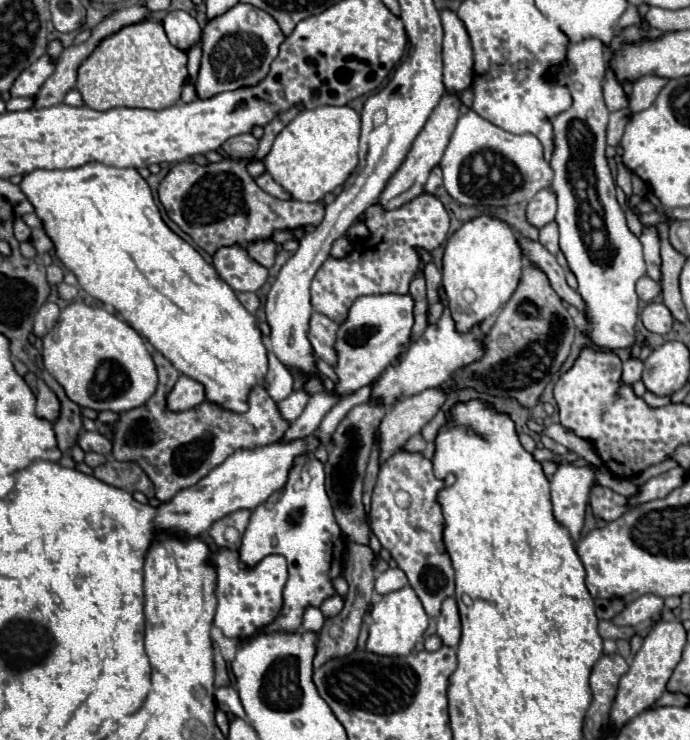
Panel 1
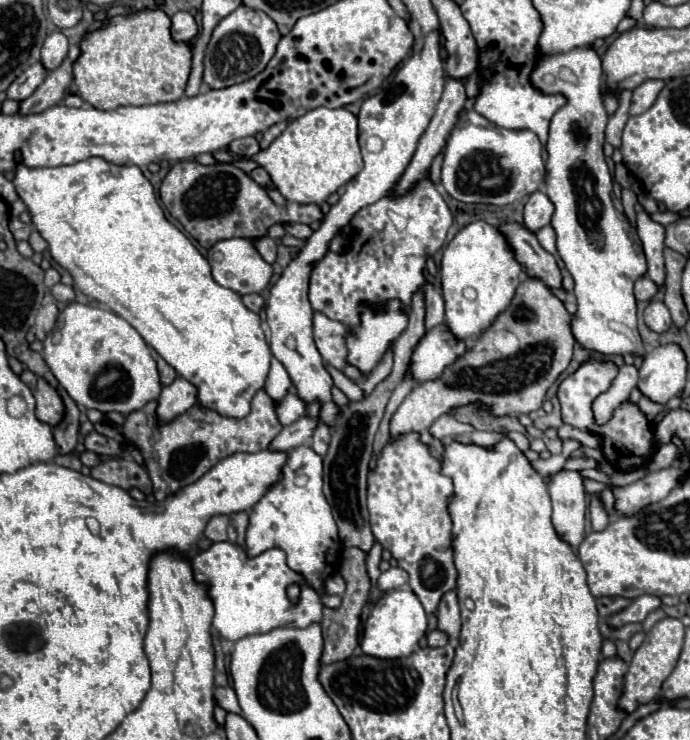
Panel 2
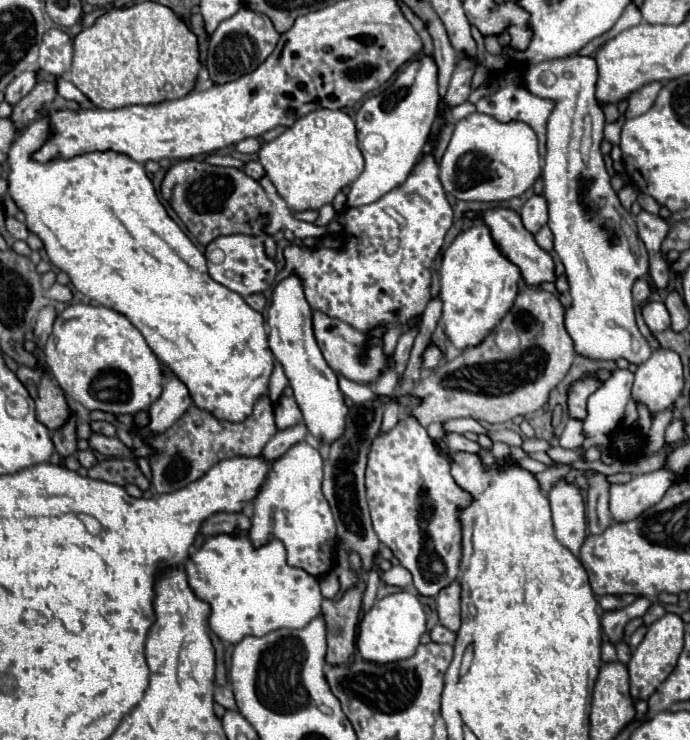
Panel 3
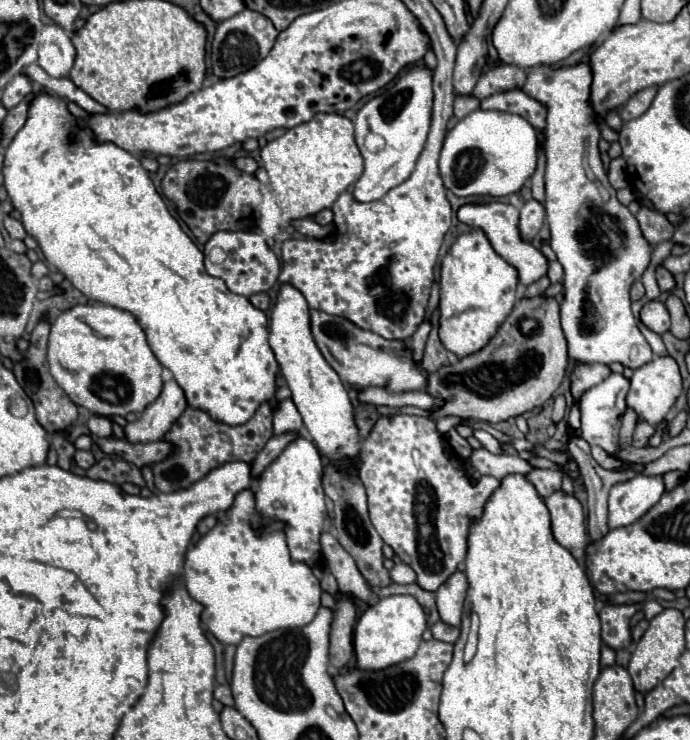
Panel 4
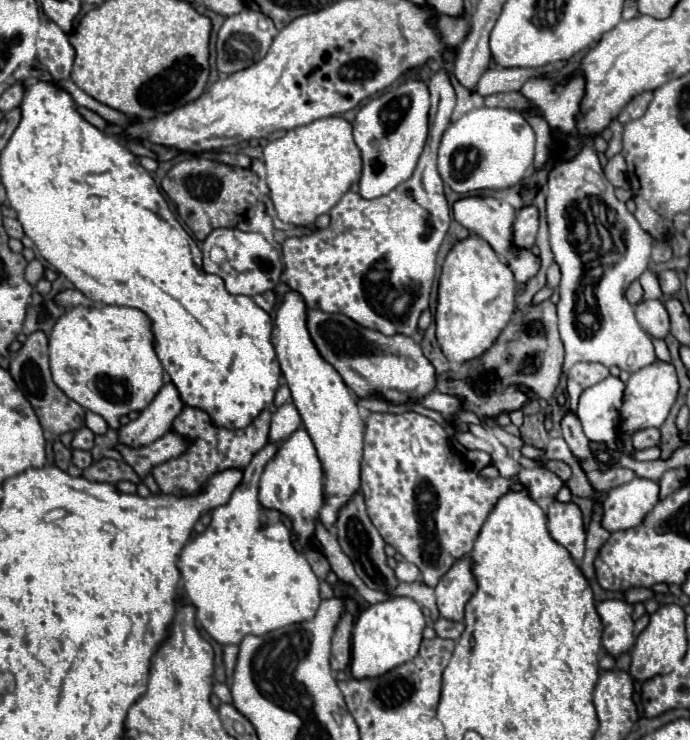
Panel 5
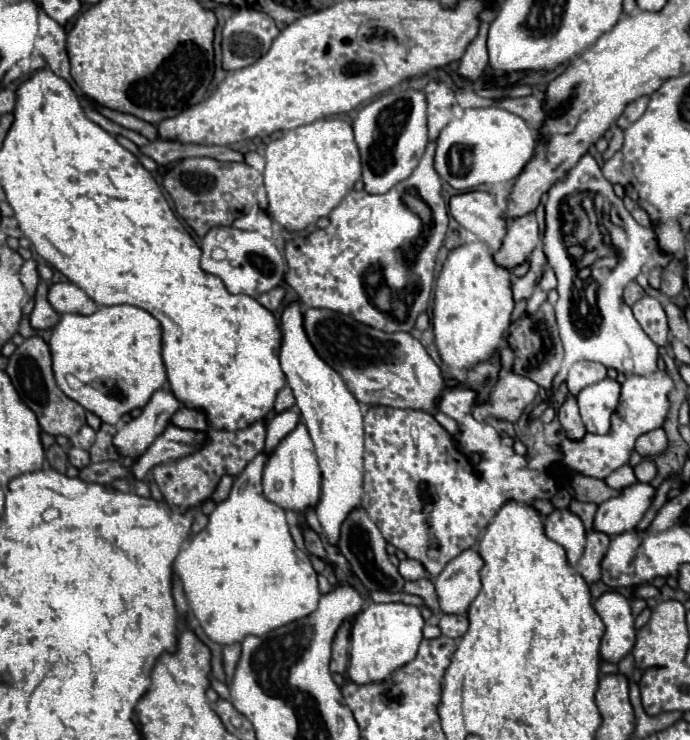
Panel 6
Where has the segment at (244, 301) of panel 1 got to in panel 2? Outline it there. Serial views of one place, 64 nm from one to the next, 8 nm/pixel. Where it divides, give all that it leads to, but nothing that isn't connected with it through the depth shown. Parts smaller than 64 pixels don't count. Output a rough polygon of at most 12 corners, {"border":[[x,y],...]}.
{"border":[[244,294],[242,302],[252,312],[260,312],[264,298],[260,294]]}

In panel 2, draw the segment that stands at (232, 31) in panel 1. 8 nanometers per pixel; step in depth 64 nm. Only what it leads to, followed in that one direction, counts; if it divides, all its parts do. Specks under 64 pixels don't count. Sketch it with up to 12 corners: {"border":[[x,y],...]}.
{"border":[[238,6],[212,32],[202,82],[250,80],[280,38],[264,12]]}

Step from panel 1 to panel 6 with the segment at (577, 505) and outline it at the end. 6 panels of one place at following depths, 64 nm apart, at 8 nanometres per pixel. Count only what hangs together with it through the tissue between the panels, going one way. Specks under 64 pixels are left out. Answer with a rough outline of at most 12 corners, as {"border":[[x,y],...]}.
{"border":[[568,508],[546,516],[550,540],[576,566],[586,546],[580,516]]}

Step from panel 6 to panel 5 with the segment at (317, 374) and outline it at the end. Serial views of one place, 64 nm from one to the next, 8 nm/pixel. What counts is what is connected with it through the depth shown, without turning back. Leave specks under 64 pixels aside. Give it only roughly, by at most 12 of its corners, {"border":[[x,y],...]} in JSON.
{"border":[[286,292],[272,346],[322,468],[330,530],[360,490],[364,424]]}

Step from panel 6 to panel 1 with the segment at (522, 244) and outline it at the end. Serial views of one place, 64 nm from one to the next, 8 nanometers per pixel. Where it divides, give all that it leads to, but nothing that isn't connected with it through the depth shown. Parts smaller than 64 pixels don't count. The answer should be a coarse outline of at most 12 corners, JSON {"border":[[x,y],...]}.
{"border":[[540,190],[528,204],[528,220],[536,228],[556,216],[556,194]]}

